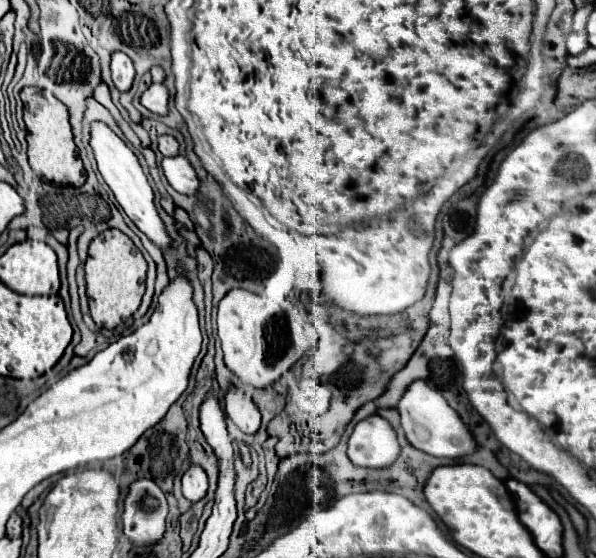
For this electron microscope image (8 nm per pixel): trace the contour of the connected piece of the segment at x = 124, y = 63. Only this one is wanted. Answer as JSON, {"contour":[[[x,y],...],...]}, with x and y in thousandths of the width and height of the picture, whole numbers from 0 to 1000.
{"contour":[[[191,93],[185,122],[188,122],[188,143],[191,143],[195,158],[201,165],[215,165],[221,158],[225,133],[228,133],[221,108],[211,97],[205,97],[205,93]]]}

